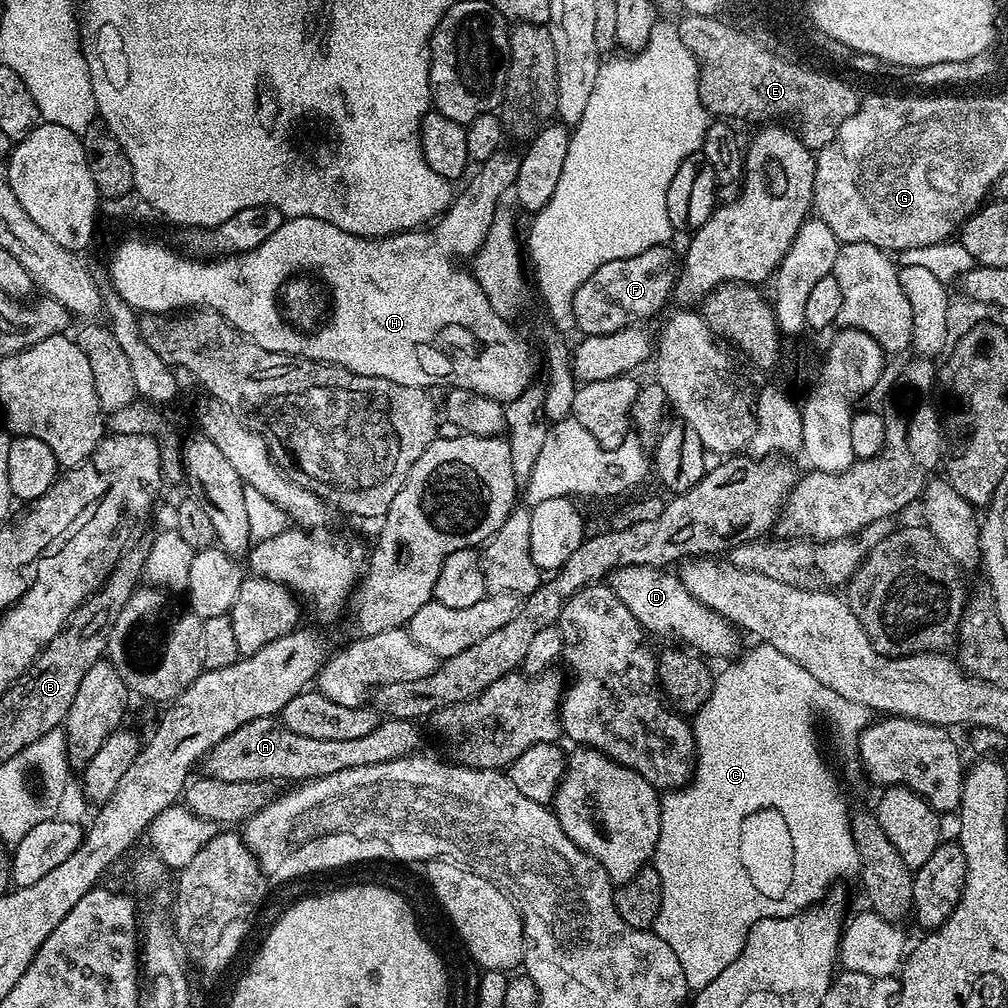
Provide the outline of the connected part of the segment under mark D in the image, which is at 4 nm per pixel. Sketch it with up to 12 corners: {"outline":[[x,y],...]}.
{"outline":[[622,566],[610,587],[649,633],[705,658],[741,633],[675,571]]}

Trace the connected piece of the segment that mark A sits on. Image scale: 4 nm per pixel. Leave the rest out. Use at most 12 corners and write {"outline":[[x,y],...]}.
{"outline":[[254,718],[202,761],[222,782],[307,782],[413,755],[421,725],[305,738]]}

